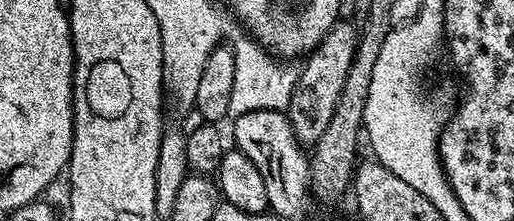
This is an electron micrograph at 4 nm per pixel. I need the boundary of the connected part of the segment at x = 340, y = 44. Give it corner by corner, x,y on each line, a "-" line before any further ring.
339,20
327,32
327,36
323,36
323,40
313,49
312,54
304,59
305,67
300,67
287,111
289,123
298,142
315,144
319,136
323,136
327,124
331,124
331,116
335,116
335,104
339,104
339,92
343,92
347,72
351,72
353,53
357,51
358,41
358,27
353,27
345,20

